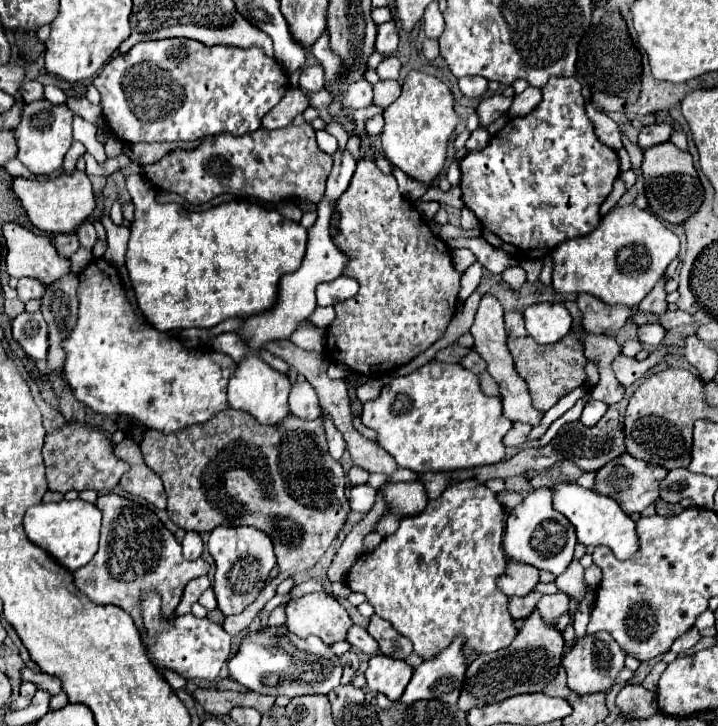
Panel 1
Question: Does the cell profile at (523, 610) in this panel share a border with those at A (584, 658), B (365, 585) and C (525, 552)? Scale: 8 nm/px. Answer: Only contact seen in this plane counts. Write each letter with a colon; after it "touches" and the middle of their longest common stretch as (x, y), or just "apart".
A: apart
B: touches (507, 609)
C: apart

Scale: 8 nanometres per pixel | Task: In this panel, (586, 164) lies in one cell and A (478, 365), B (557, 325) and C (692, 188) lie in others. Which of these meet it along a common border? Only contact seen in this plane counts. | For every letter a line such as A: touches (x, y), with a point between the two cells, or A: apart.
A: apart
B: apart
C: apart

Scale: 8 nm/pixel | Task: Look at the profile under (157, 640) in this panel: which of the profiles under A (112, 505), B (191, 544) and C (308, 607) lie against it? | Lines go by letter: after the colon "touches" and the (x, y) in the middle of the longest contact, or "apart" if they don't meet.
A: touches (160, 602)
B: apart
C: apart

